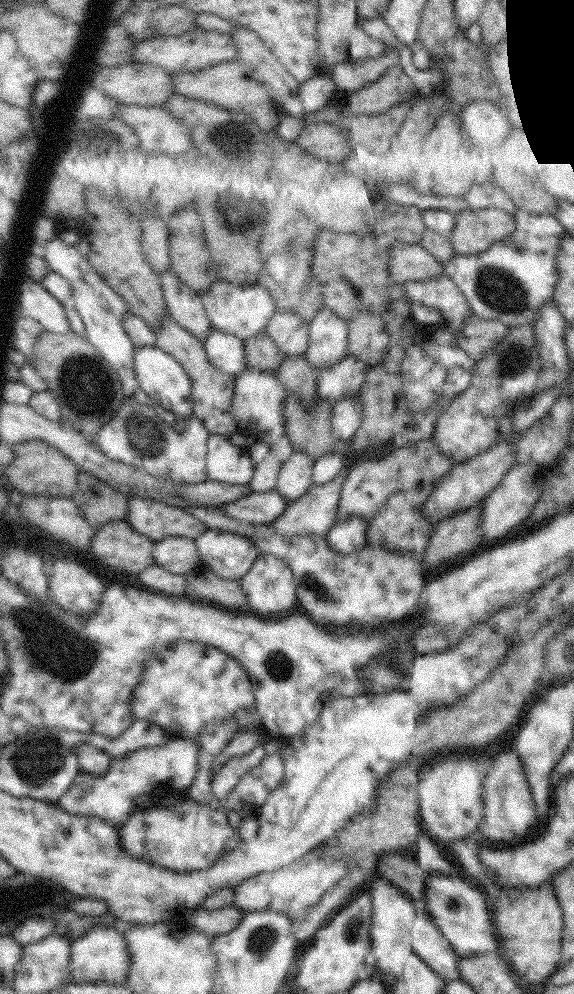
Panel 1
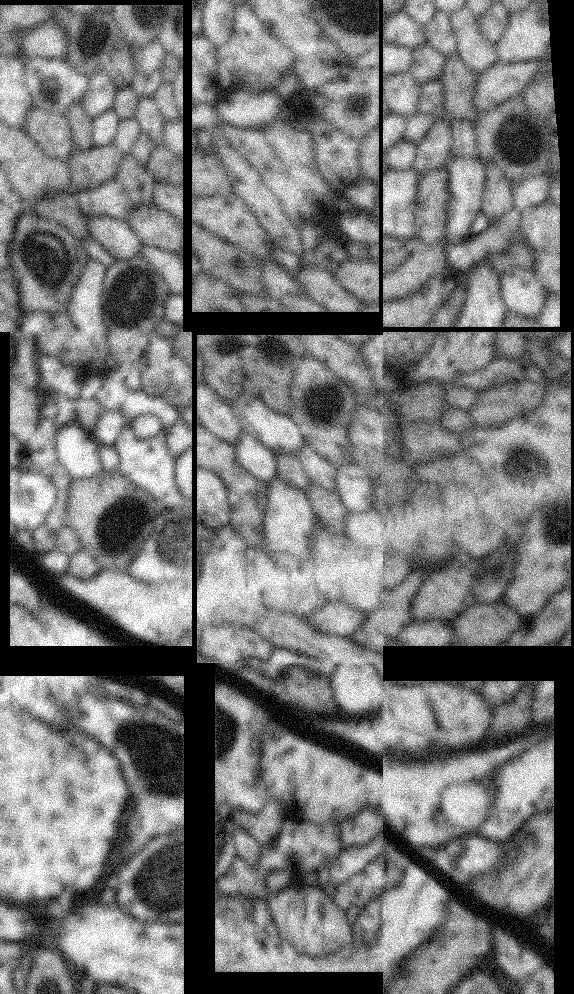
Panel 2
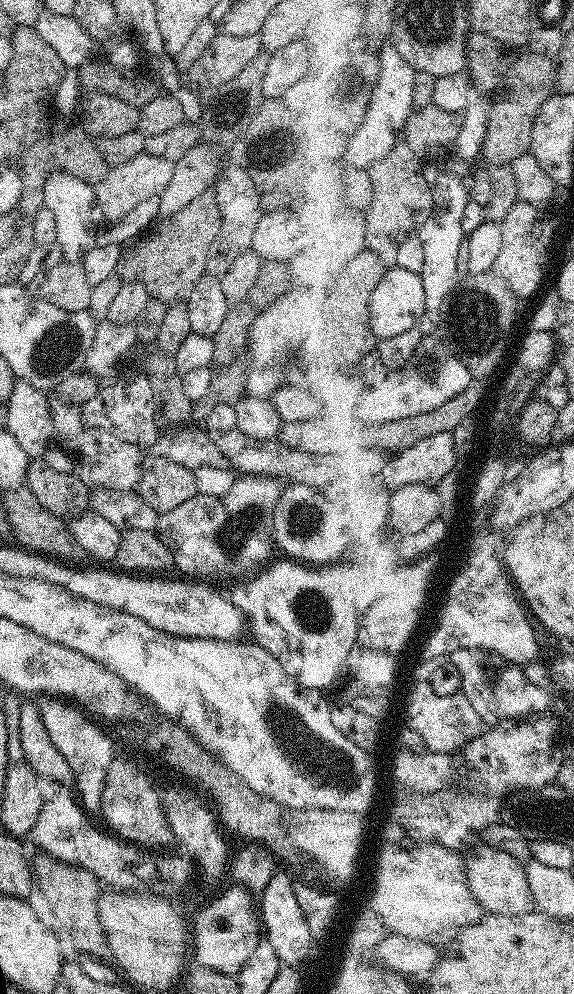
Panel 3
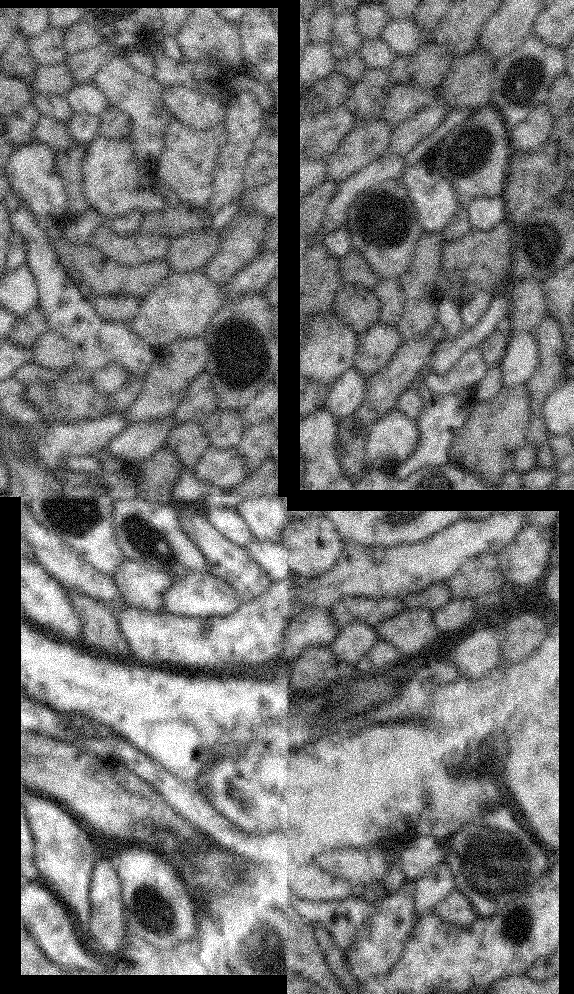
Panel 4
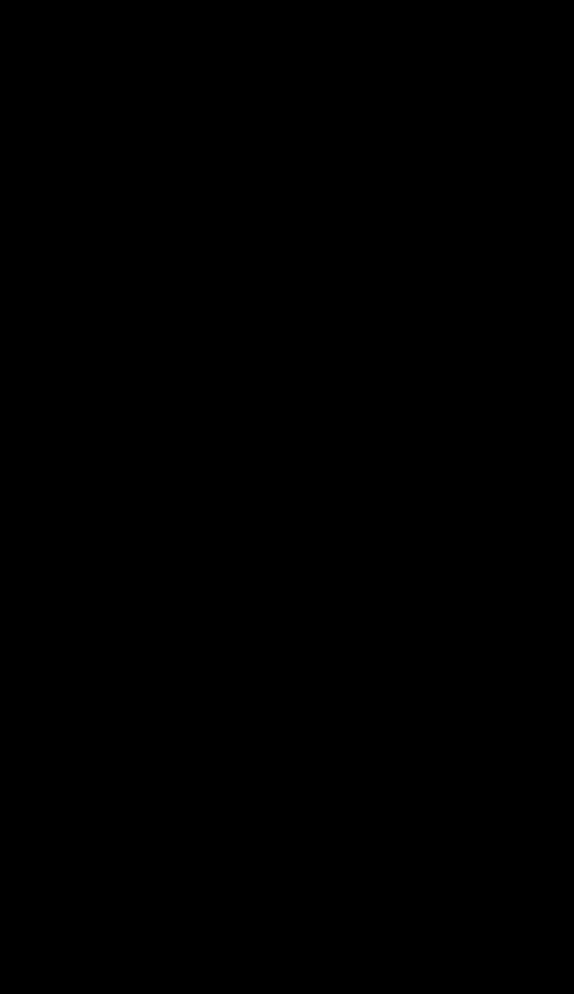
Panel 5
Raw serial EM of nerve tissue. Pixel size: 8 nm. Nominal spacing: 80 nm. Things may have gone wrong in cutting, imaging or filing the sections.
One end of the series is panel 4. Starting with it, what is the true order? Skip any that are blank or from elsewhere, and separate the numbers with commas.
4, 2, 1, 3

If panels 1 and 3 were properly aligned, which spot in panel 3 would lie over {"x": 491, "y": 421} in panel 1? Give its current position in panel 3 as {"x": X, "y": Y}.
{"x": 90, "y": 455}

